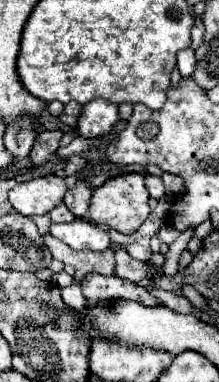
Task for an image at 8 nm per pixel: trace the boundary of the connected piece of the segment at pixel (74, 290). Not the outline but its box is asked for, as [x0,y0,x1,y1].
[62,281,88,311]

